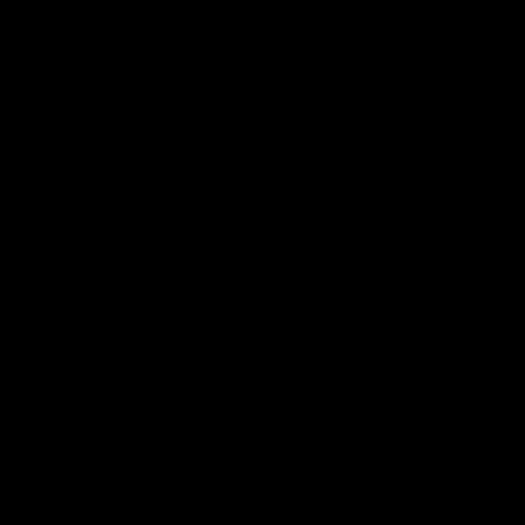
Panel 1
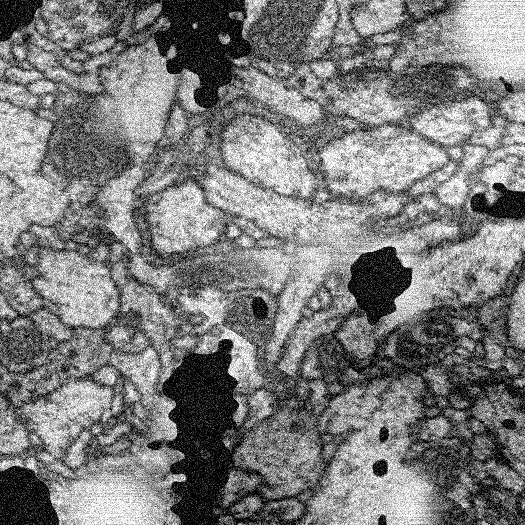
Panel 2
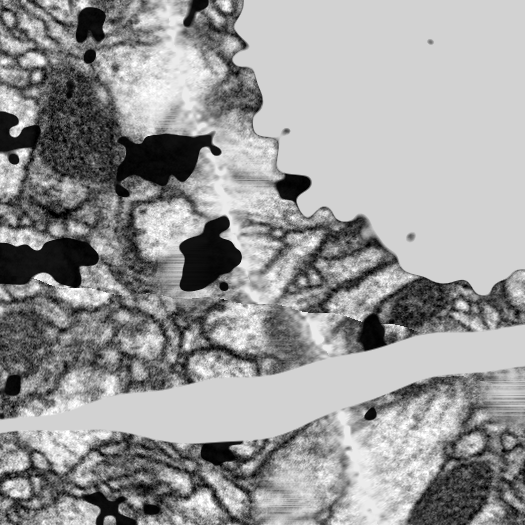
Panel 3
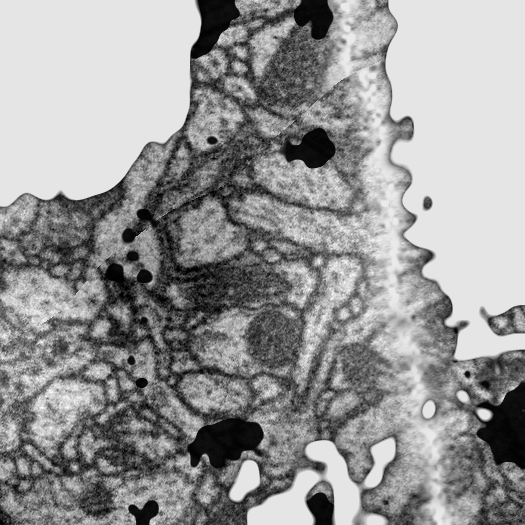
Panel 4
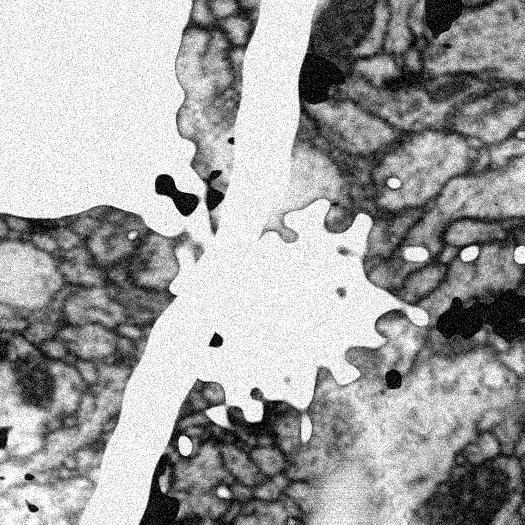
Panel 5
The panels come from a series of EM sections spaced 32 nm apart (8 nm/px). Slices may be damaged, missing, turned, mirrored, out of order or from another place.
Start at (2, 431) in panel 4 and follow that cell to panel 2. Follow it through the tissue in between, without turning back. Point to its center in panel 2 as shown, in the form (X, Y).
(80, 357)

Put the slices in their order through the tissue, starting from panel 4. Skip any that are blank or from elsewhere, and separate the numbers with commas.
4, 2, 3, 5

